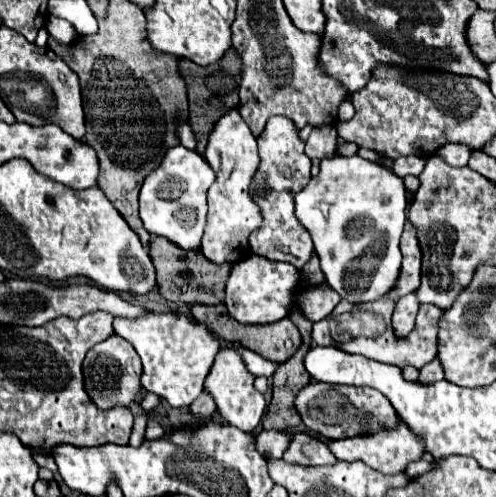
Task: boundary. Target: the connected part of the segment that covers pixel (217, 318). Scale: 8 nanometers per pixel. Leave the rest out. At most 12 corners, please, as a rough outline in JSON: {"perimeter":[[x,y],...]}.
{"perimeter":[[194,305],[190,313],[224,341],[274,363],[302,345],[288,317],[242,325],[224,305]]}

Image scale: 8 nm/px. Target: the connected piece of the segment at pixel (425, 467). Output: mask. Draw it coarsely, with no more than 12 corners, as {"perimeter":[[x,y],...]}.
{"perimeter":[[424,459],[408,465],[406,475],[414,479],[430,473],[436,461]]}

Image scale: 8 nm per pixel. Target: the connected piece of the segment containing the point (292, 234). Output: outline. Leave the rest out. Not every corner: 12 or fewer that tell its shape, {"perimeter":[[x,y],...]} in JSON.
{"perimeter":[[272,117],[258,137],[250,249],[298,271],[314,253],[294,217],[310,181],[298,129]]}

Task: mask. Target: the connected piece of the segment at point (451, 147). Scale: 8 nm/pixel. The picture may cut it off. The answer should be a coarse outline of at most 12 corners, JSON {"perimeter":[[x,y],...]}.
{"perimeter":[[448,143],[436,151],[452,167],[468,165],[474,149]]}

